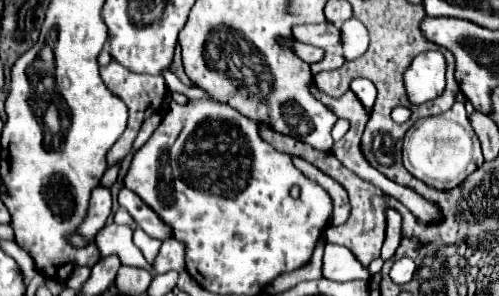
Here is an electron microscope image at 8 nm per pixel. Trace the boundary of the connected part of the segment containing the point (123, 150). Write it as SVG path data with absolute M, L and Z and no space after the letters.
M112 60L108 66L100 68L100 76L104 80L104 84L110 88L110 92L114 92L118 98L124 100L124 104L128 106L128 126L124 130L124 134L118 138L116 146L112 146L112 150L108 152L108 164L114 164L116 160L124 158L130 150L132 150L132 142L142 126L142 122L156 114L164 102L164 96L166 96L166 84L162 80L162 76L150 76L150 74L132 74L128 68L120 66L116 60Z

